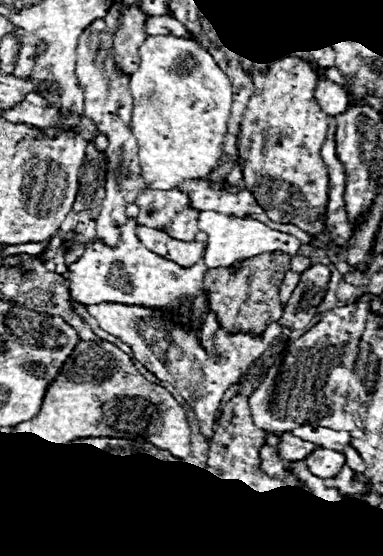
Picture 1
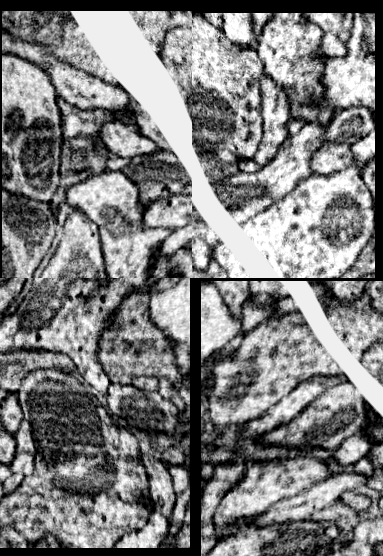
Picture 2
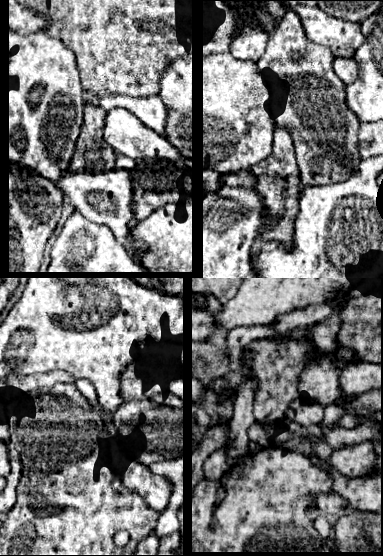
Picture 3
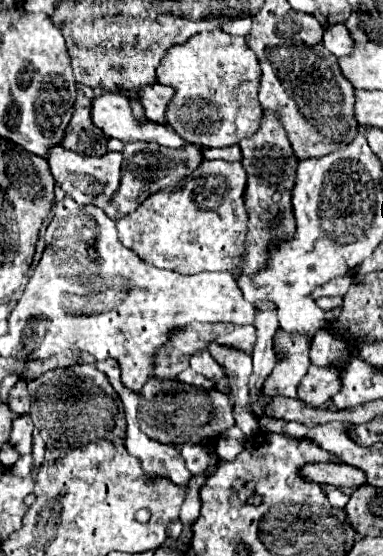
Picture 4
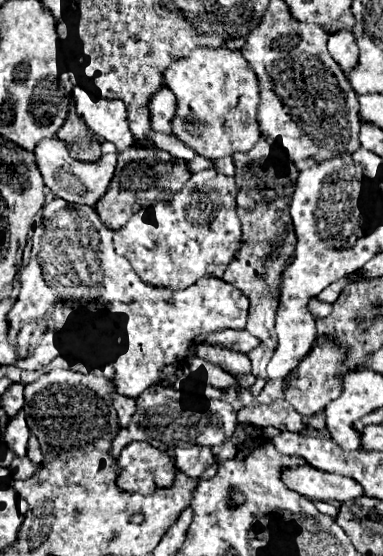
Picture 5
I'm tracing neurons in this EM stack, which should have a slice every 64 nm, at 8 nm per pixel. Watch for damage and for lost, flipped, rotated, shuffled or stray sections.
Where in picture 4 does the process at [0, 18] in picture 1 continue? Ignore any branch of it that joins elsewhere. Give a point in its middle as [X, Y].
[331, 6]

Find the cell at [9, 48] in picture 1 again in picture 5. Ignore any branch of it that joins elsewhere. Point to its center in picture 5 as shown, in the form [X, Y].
[343, 46]

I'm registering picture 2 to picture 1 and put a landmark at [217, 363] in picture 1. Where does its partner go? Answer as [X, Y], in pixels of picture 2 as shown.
[60, 331]

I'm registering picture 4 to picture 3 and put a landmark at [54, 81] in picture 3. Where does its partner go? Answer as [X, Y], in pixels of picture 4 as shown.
[46, 68]

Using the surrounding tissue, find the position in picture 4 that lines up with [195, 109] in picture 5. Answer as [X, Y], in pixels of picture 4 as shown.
[197, 99]

